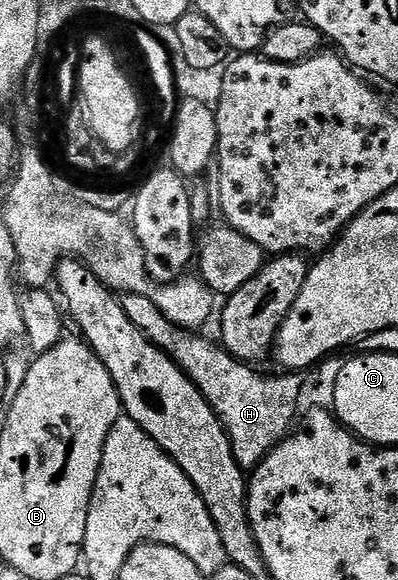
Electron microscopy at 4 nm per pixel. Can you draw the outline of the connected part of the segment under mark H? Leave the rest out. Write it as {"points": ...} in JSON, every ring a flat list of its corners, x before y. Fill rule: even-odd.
{"points":[[125,293,121,297,124,314,136,325,136,330,140,330,157,348,164,350,180,366,180,370,197,386,200,394,204,394,206,401,212,406,212,410,220,418,228,438,232,442,232,454,236,462,243,470,253,470,258,467,269,452,276,447,281,440,286,439,291,433,294,401,299,401,299,380,291,377,285,378,283,374,276,376,265,376,262,372,257,372,257,367,243,364,232,354,228,354,221,343,209,340,206,336,198,336,197,331,189,328,182,328,174,324,160,312,156,303,149,300,144,294]]}

